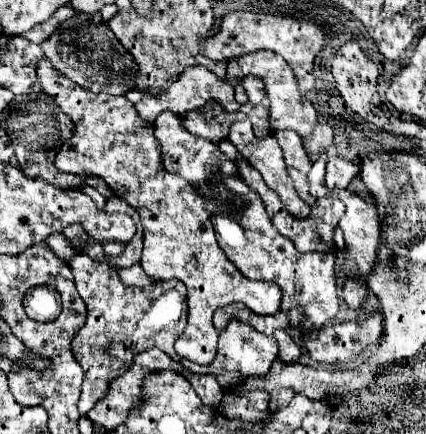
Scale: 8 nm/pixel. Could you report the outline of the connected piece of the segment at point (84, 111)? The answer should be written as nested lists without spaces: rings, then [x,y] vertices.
[[[49,58],[37,62],[37,78],[42,92],[55,99],[75,122],[75,134],[63,144],[55,158],[61,172],[77,176],[97,176],[133,206],[143,222],[143,270],[155,280],[177,278],[187,286],[189,318],[183,334],[175,342],[181,358],[195,364],[209,364],[217,352],[217,330],[213,328],[213,312],[227,304],[239,302],[255,314],[275,314],[281,306],[281,290],[273,282],[249,280],[225,258],[217,246],[213,224],[199,192],[181,176],[169,174],[161,166],[161,146],[153,138],[153,126],[145,124],[133,104],[125,96],[93,94],[69,80],[53,68]]]

